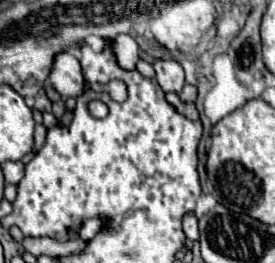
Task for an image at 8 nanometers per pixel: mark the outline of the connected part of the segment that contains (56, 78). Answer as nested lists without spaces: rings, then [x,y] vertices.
[[[59,51],[55,55],[49,81],[61,97],[79,97],[85,91],[81,65],[69,51]]]

